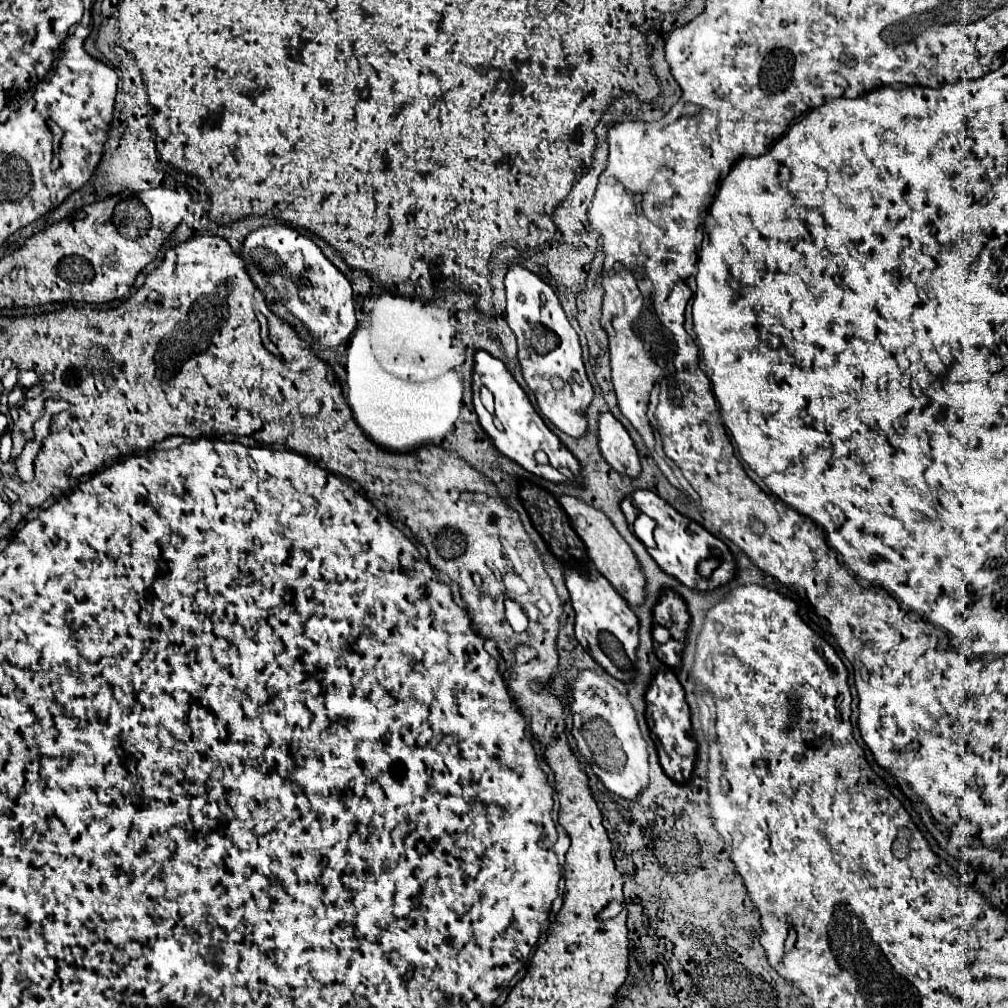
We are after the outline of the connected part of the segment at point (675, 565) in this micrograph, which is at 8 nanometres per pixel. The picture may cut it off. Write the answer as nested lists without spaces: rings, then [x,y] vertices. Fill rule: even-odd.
[[[645,489],[633,491],[633,495],[629,495],[629,501],[633,501],[633,505],[637,507],[639,513],[645,513],[645,515],[649,515],[651,519],[657,521],[657,527],[655,527],[655,541],[657,541],[657,547],[655,547],[655,549],[649,549],[649,555],[657,561],[657,565],[659,565],[665,573],[677,577],[683,585],[693,587],[693,589],[699,589],[699,591],[711,591],[711,589],[715,589],[715,587],[727,583],[729,577],[733,577],[733,573],[735,573],[735,559],[733,559],[731,551],[727,549],[727,545],[725,545],[721,539],[713,537],[709,531],[705,531],[699,523],[695,523],[695,531],[693,531],[693,521],[691,521],[691,519],[687,519],[687,517],[683,517],[681,513],[677,513],[667,501],[663,501],[663,499],[661,499],[659,495],[655,495],[653,491],[651,491],[651,493],[643,493],[643,491],[645,491]],[[705,559],[717,559],[717,561],[719,561],[719,567],[717,567],[717,569],[713,571],[713,575],[707,577],[707,579],[699,575],[699,563],[705,561]]]

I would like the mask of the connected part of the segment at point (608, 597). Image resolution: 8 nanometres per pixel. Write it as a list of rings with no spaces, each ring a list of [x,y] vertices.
[[[565,565],[565,583],[567,583],[569,595],[571,595],[571,605],[573,605],[575,615],[577,615],[575,617],[575,635],[577,635],[577,641],[615,679],[629,681],[631,675],[625,673],[625,671],[621,671],[617,665],[613,665],[613,661],[601,651],[597,635],[599,635],[599,631],[611,631],[623,643],[625,653],[629,655],[629,659],[635,661],[635,649],[637,649],[637,643],[639,643],[639,637],[637,637],[639,619],[637,619],[637,615],[629,609],[627,601],[613,589],[613,585],[595,567],[591,567],[591,579],[585,579],[581,571],[569,569],[569,565]]]

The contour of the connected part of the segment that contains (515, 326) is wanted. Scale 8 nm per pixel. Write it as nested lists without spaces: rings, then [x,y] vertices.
[[[521,265],[509,267],[505,277],[505,289],[507,289],[507,323],[517,337],[523,377],[537,399],[541,415],[571,437],[585,435],[587,431],[585,411],[593,399],[593,387],[585,375],[579,337],[571,327],[555,289],[539,275]]]

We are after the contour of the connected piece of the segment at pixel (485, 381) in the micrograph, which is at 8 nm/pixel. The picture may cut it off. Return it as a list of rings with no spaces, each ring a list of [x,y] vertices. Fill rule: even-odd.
[[[477,351],[475,353],[475,369],[473,369],[473,405],[475,411],[479,415],[479,423],[485,429],[485,433],[489,433],[489,439],[493,441],[493,445],[507,455],[509,459],[513,459],[515,463],[519,463],[523,469],[535,473],[537,477],[549,479],[553,483],[567,483],[567,477],[561,473],[563,467],[567,467],[573,475],[579,475],[579,463],[577,459],[563,447],[563,443],[557,439],[557,435],[545,425],[545,421],[539,417],[539,413],[533,409],[529,397],[525,395],[525,391],[517,385],[517,381],[513,379],[513,375],[507,371],[505,363],[497,357],[493,357],[487,351]],[[479,385],[485,385],[493,397],[495,397],[495,411],[489,413],[481,399],[479,399]],[[535,451],[543,451],[547,455],[547,463],[537,463],[533,459]]]

